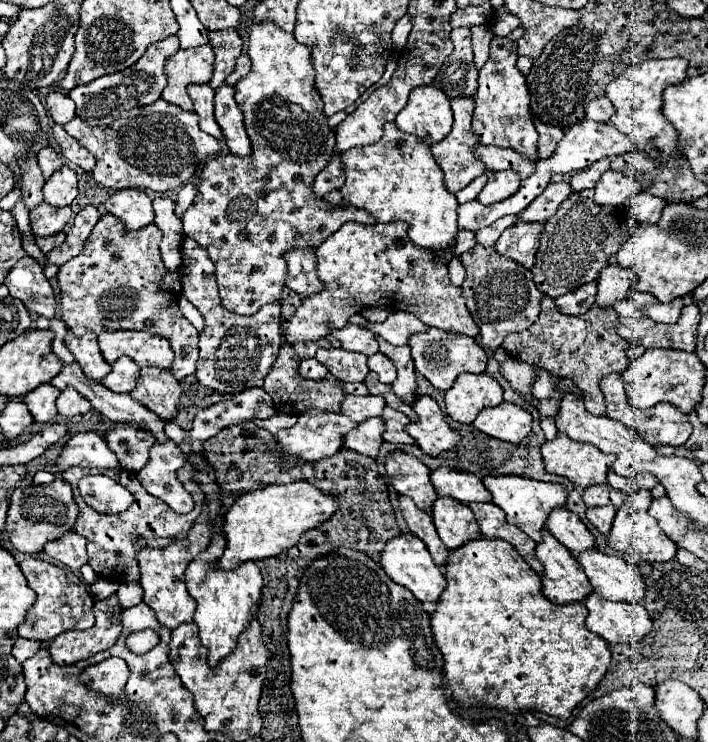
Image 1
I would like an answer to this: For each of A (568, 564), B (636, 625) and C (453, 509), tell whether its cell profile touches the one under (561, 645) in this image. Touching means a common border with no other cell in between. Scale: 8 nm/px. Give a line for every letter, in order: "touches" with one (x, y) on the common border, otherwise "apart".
A: touches (552, 600)
B: touches (589, 629)
C: touches (465, 542)

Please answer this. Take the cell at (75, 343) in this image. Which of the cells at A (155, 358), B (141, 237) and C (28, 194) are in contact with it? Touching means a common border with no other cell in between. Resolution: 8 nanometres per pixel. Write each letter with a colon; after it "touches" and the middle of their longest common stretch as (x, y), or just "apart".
A: touches (101, 351)
B: touches (84, 333)
C: apart

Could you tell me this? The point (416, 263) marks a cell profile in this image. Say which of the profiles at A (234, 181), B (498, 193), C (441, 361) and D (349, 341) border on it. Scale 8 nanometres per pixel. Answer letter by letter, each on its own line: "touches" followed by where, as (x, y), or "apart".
A: touches (341, 227)
B: apart
C: touches (453, 331)
D: touches (335, 327)

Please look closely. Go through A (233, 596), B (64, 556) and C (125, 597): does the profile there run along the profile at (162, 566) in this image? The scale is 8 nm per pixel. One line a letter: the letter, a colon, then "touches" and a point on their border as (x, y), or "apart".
A: touches (184, 576)
B: apart
C: touches (142, 589)

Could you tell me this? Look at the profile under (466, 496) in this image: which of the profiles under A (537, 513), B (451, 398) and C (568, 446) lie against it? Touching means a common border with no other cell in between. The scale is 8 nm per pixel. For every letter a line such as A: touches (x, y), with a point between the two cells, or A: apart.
A: touches (487, 489)
B: apart
C: apart

